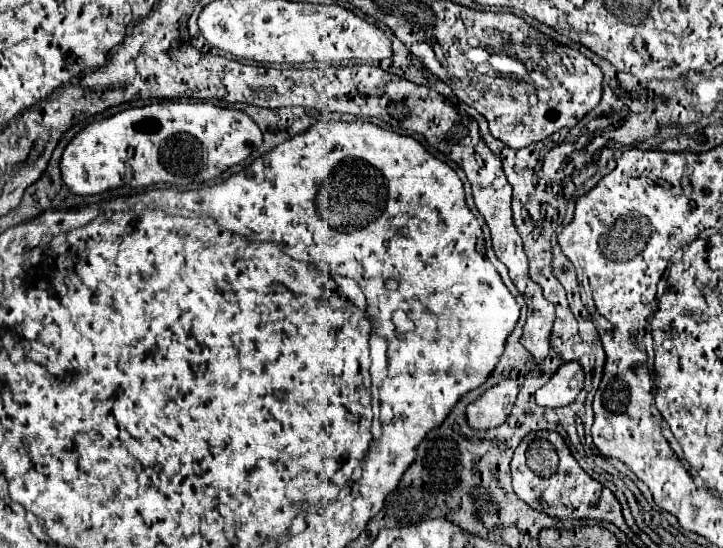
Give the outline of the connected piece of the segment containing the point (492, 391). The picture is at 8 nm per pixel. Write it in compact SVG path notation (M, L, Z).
M502 380L496 386L488 388L478 400L466 406L468 426L474 430L488 430L500 426L518 396L518 386L514 380Z

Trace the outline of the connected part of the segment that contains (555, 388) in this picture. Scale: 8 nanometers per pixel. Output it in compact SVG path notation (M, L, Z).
M578 362L562 364L548 384L544 384L534 396L536 402L544 408L560 408L568 406L576 400L578 392L582 390L582 366Z

